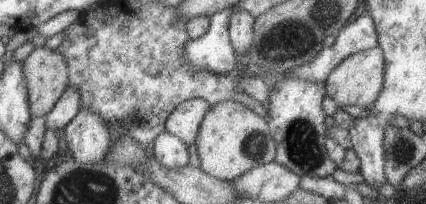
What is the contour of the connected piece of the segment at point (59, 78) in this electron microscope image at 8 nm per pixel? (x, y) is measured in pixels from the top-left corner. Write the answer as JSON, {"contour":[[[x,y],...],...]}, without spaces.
{"contour":[[[36,47],[23,61],[32,117],[45,117],[69,85],[64,55],[49,47]]]}

